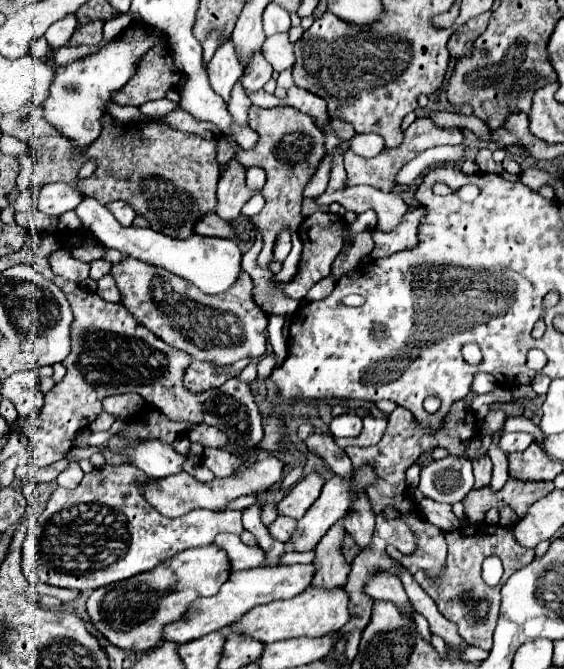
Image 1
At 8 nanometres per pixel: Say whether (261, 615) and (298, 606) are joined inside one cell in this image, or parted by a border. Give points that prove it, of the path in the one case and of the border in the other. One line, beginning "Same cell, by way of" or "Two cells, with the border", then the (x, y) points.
Same cell, by way of (280, 618)

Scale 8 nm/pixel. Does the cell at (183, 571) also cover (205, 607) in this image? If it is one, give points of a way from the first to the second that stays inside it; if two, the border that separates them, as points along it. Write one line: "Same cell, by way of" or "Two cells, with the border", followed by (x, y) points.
Two cells, with the border (165, 641), (162, 638), (165, 625), (180, 620), (194, 600), (217, 594), (222, 584), (229, 580), (231, 571)

